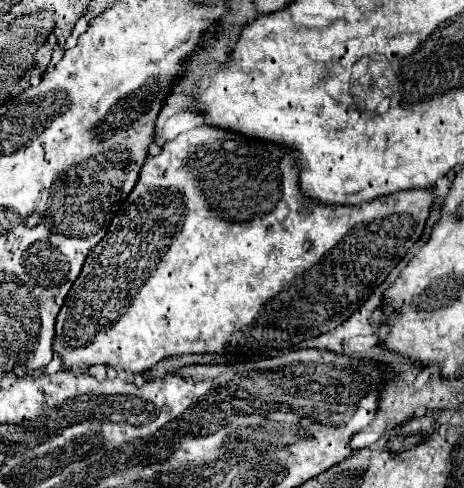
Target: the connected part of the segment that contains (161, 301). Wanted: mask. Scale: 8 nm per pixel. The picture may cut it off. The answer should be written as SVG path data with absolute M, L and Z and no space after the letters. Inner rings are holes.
M197 127L187 133L181 133L173 141L165 143L159 155L149 155L145 165L141 167L135 189L123 201L119 213L107 229L107 235L95 245L95 249L85 259L85 265L75 279L71 291L65 297L65 303L57 315L55 323L55 341L53 351L61 357L65 369L81 369L93 365L107 365L115 369L129 371L133 375L143 375L159 361L173 355L243 355L255 351L265 353L267 357L275 357L285 349L301 343L303 339L317 337L341 325L367 297L371 289L383 283L387 273L395 267L401 257L411 249L411 245L421 237L425 227L429 207L433 197L425 189L399 191L385 197L379 197L361 207L343 207L343 205L319 205L299 191L299 169L295 169L295 153L289 147L267 143L259 139L247 139L237 133L227 133L211 127ZM309 271L321 271L321 279L309 279Z

